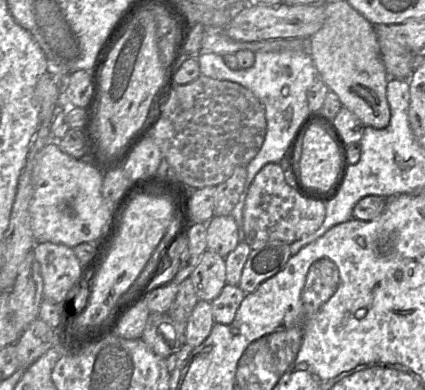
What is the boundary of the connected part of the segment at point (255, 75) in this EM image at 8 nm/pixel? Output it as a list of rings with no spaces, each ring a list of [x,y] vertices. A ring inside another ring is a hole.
[[[305,51],[256,52],[254,65],[239,70],[231,70],[224,62],[223,56],[216,53],[200,53],[197,59],[201,74],[218,80],[236,82],[244,86],[252,91],[265,109],[266,136],[259,152],[246,166],[247,178],[244,190],[231,213],[237,224],[238,241],[246,242],[243,209],[251,183],[264,165],[281,161],[300,124],[312,112],[309,109],[307,93],[319,78],[318,72],[311,55]]]

